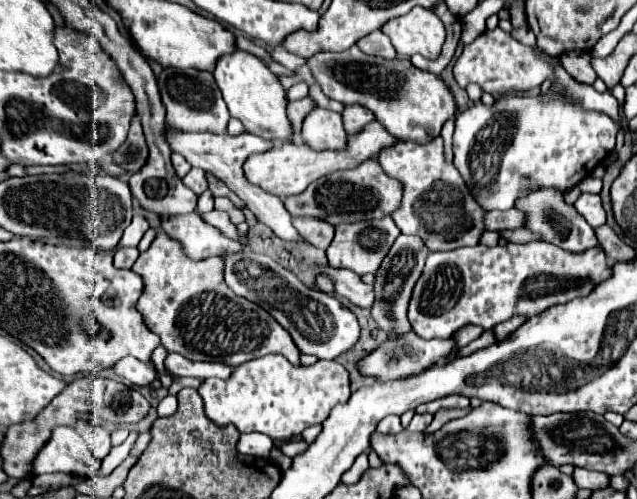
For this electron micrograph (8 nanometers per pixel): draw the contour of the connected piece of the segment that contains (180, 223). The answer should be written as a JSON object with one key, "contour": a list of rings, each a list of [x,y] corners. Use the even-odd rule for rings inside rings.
{"contour":[[[196,212],[174,216],[168,222],[162,222],[162,230],[172,238],[178,238],[186,254],[190,254],[194,260],[236,254],[248,248],[238,240],[226,238],[218,228],[208,226]]]}

